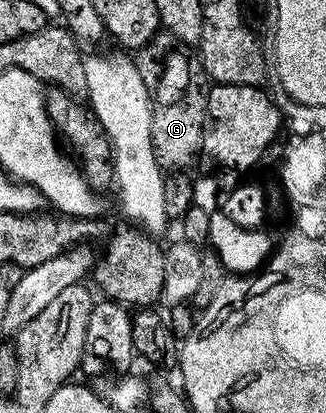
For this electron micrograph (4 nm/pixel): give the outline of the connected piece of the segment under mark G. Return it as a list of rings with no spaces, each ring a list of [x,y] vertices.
[[[160,31],[143,49],[137,50],[133,63],[148,87],[152,107],[152,147],[159,165],[166,171],[186,171],[202,148],[206,122],[207,90],[198,86],[199,70],[181,53],[174,36]]]

